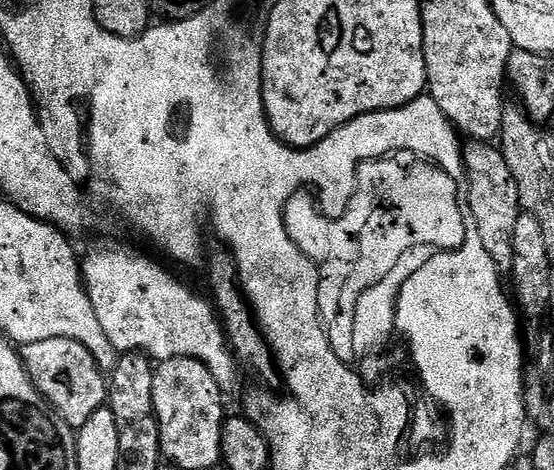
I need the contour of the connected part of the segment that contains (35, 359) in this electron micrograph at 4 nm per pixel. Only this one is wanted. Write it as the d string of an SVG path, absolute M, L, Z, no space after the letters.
M55 337L42 339L42 343L19 346L20 361L28 372L34 387L54 410L55 416L69 430L78 431L94 415L94 411L105 408L108 399L108 382L99 365L74 339Z

